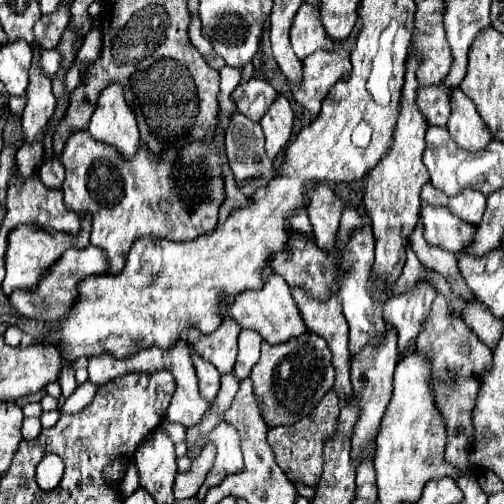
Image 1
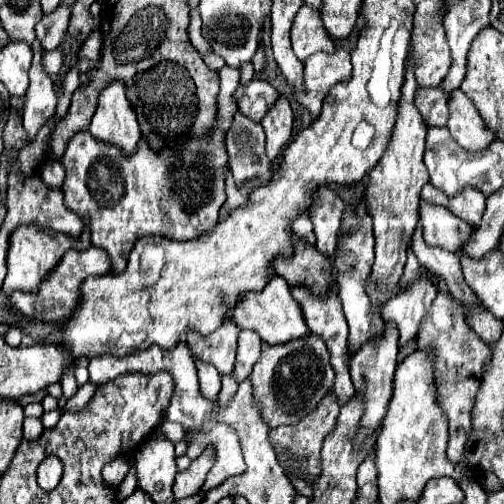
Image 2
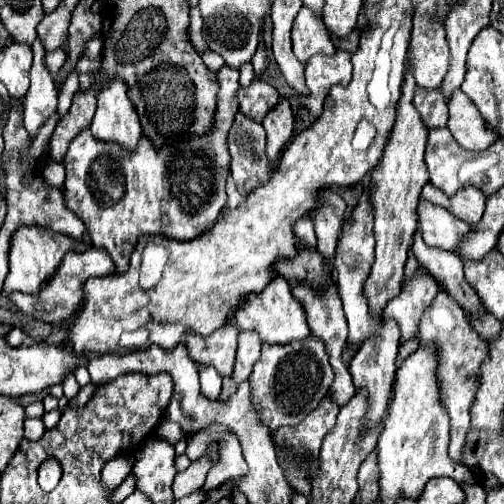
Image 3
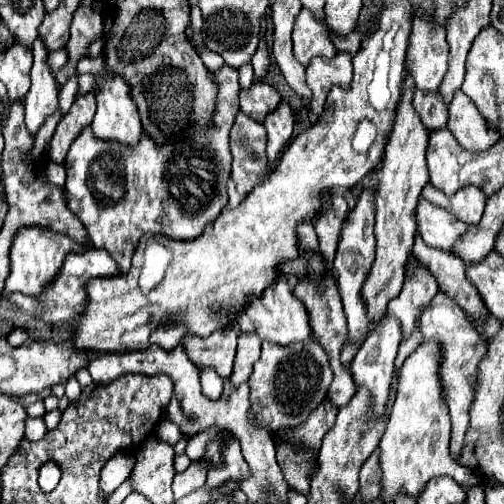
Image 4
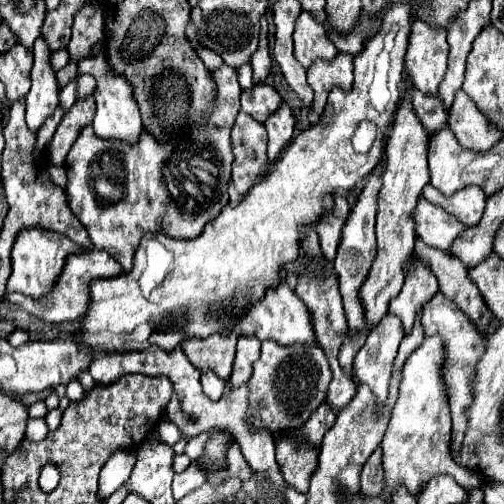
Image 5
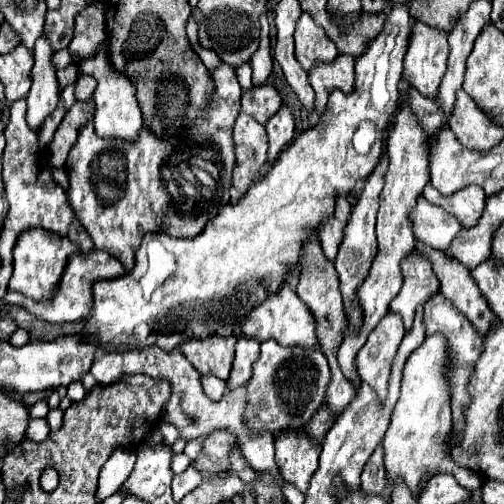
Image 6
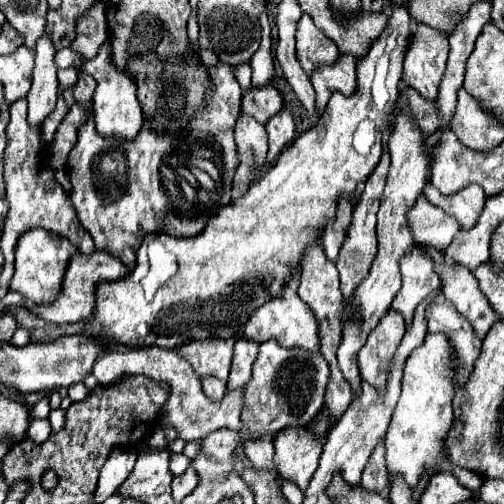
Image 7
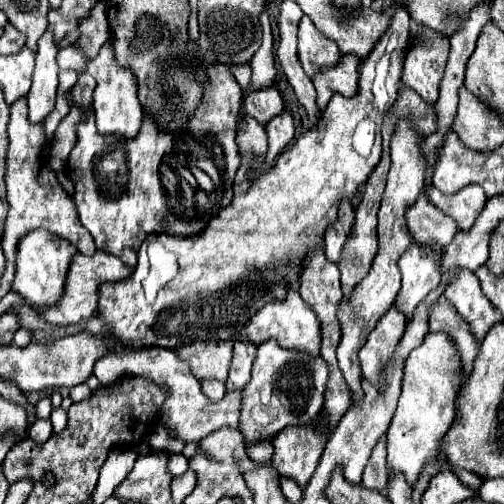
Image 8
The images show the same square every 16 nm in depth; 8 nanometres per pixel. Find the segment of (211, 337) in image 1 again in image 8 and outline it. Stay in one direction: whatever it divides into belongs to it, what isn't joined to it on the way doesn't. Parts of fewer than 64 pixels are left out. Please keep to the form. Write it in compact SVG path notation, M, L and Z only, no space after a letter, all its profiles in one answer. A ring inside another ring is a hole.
M196 340L192 344L178 348L178 352L180 352L180 358L190 364L198 380L216 378L226 382L230 360L232 360L232 346L234 346L234 340L224 340L224 342Z

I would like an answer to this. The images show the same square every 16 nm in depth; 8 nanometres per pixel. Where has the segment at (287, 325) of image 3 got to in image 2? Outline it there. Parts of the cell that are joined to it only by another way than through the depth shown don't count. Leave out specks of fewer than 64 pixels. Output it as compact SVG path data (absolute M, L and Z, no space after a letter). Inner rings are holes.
M278 274L268 276L266 288L262 288L260 292L244 292L244 296L240 296L240 300L236 300L236 308L232 308L232 318L236 320L236 324L240 328L256 330L260 334L260 338L268 344L284 344L294 338L302 338L310 332L296 300L290 294L290 286Z

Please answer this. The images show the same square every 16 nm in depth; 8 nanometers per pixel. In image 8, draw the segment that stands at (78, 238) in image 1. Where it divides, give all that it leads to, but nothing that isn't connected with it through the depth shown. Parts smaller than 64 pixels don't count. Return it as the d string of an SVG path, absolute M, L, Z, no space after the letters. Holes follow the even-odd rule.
M44 228L28 232L26 236L22 236L22 240L16 248L16 274L14 274L12 290L18 292L20 296L24 296L34 306L52 306L64 290L66 272L68 272L70 260L76 252L78 252L78 248L74 244L70 244L68 240L48 232Z

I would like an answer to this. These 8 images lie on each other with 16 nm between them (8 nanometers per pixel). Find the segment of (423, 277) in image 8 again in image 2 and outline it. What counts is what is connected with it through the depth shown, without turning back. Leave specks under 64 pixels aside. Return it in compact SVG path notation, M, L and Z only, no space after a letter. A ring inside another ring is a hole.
M416 280L408 292L398 294L384 304L382 318L394 322L400 332L398 348L404 348L418 338L422 318L428 314L436 294L436 286L430 280Z

